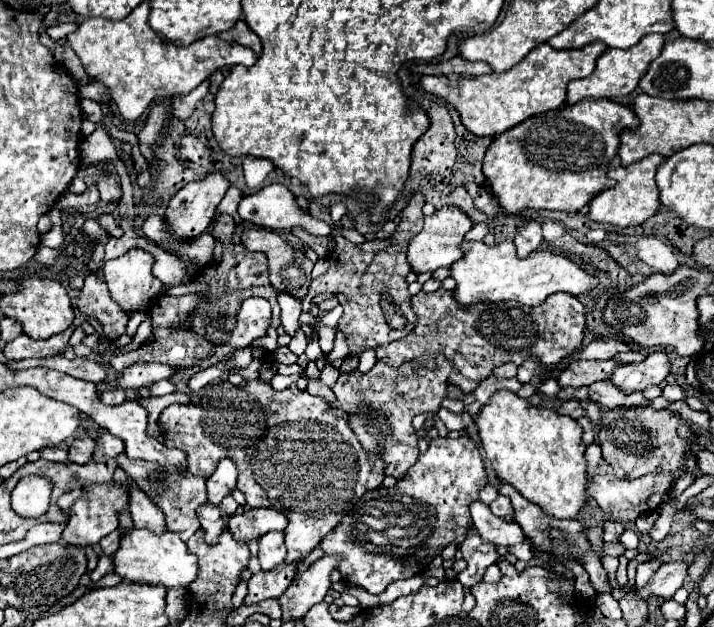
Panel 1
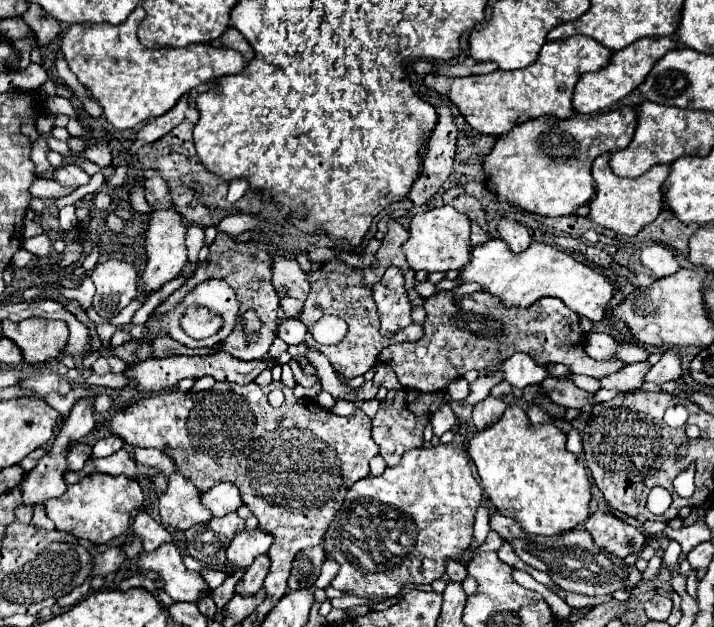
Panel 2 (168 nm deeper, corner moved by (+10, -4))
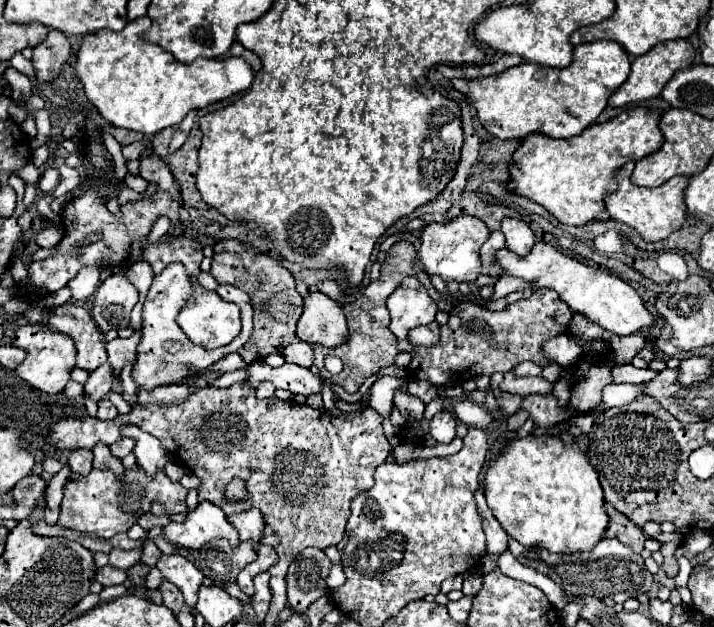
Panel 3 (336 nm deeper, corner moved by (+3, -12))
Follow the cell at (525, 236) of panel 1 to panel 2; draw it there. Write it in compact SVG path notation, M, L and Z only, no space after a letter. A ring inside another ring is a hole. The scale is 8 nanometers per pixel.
M509 218L499 220L497 232L501 234L501 240L505 240L509 244L509 248L513 248L513 252L521 252L533 242L529 230L523 224L519 224L515 220L509 220Z

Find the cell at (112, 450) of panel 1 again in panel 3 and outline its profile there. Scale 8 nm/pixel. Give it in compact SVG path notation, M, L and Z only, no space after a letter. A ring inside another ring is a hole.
M122 438L122 440L118 440L116 444L110 446L110 452L116 458L124 458L124 456L128 456L132 452L132 448L134 448L134 440L132 438Z

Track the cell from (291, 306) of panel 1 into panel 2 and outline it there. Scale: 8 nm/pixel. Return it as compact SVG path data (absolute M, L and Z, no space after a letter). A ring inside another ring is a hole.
M287 318L287 320L281 320L279 324L279 330L277 330L277 336L285 342L285 344L303 344L303 336L305 336L307 328L301 320L297 318Z

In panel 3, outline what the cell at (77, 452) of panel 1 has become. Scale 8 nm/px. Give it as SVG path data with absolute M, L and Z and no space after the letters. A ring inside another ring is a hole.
M74 450L68 458L68 466L72 472L88 476L92 472L92 450Z

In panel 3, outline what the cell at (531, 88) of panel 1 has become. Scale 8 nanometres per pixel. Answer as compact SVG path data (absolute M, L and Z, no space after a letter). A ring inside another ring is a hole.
M598 40L598 42L580 44L574 48L572 56L574 56L574 60L566 68L544 68L538 64L520 64L520 66L510 68L508 72L488 76L488 78L452 80L452 86L458 92L466 94L472 104L476 104L480 124L492 136L496 136L500 140L512 140L512 138L522 140L532 132L542 132L542 134L552 136L552 138L570 138L570 136L578 136L590 124L594 124L598 114L606 108L610 94L620 84L624 84L628 74L630 74L630 56L616 42Z

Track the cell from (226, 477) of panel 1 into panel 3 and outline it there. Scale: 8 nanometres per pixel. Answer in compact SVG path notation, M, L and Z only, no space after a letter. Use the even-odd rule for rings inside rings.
M250 508L250 510L238 512L238 514L230 514L230 516L228 516L228 522L238 530L240 540L252 538L252 540L256 542L254 548L258 548L258 540L262 538L260 532L262 532L262 528L264 528L264 520L262 520L260 510Z

